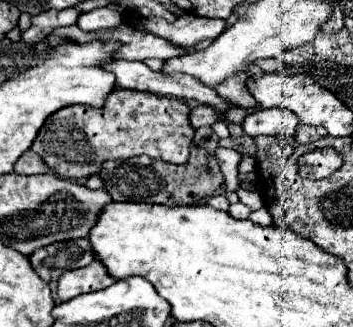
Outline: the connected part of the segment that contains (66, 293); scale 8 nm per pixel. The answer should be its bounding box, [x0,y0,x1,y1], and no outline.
[57,259,115,301]

